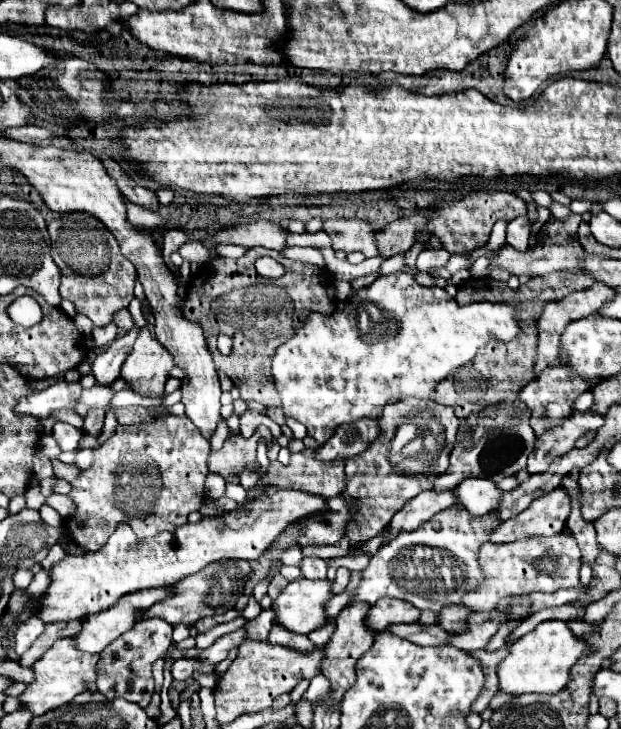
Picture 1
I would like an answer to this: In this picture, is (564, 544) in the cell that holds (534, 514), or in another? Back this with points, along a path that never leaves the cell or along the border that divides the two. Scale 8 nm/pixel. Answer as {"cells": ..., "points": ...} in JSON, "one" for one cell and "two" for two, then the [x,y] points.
{"cells":"two","points":[[490,540],[493,543],[513,542],[524,538],[552,537],[554,534],[560,533],[562,531]]}

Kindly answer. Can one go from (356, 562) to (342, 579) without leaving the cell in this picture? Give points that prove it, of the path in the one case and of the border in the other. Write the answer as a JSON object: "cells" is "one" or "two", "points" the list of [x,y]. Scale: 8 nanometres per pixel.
{"cells":"two","points":[[333,580],[335,580],[337,569],[340,569],[341,567],[347,568],[349,569],[349,571],[352,572]]}

